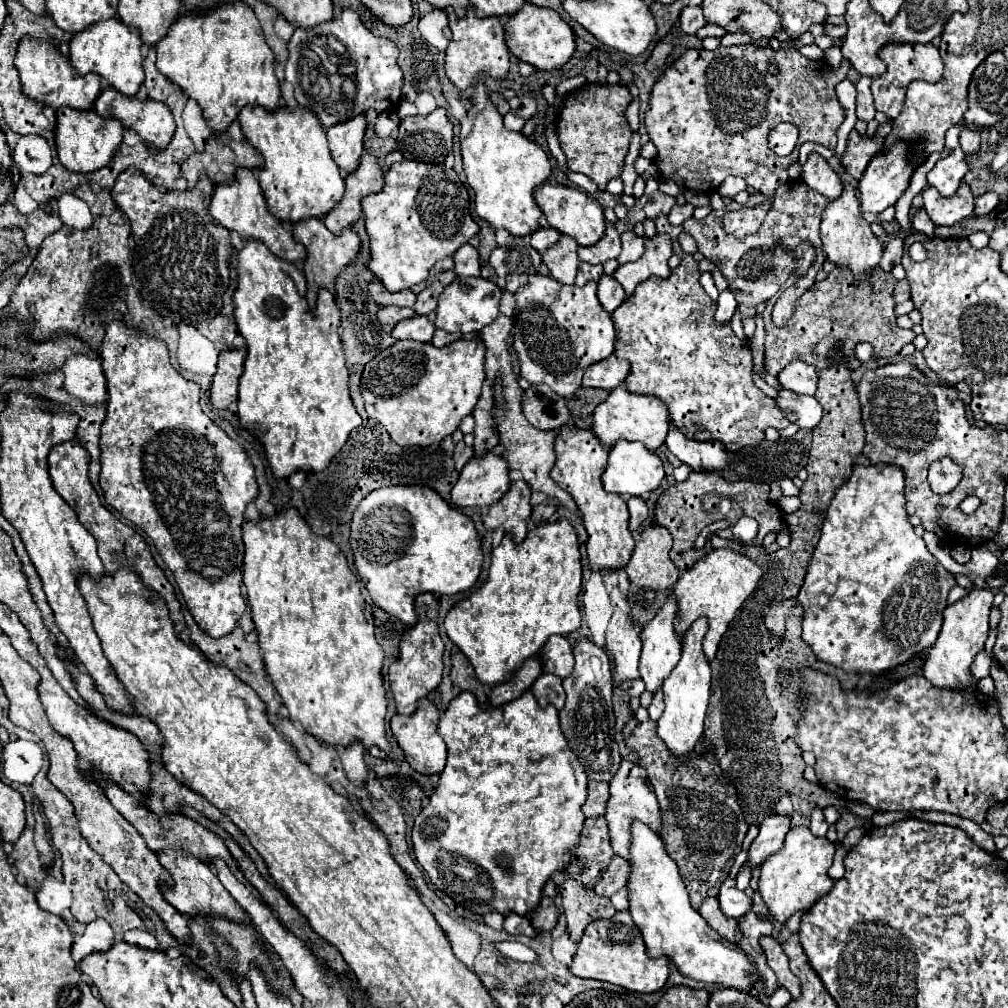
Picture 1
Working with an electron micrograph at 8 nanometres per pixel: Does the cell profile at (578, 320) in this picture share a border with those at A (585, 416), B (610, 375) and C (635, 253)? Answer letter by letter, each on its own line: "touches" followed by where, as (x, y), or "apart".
A: touches (574, 394)
B: touches (589, 366)
C: apart

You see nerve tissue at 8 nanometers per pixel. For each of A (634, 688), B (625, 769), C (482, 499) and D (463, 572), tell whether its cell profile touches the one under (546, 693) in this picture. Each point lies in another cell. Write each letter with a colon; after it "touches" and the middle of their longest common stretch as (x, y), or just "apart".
A: apart
B: apart
C: apart
D: apart

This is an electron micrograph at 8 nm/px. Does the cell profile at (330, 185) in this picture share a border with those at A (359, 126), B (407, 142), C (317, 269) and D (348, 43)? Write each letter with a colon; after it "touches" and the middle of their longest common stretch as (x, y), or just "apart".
A: touches (331, 155)
B: apart
C: touches (306, 220)
D: touches (315, 115)

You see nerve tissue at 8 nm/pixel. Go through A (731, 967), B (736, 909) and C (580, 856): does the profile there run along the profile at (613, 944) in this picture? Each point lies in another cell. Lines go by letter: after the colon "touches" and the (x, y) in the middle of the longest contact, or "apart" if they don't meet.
A: touches (644, 942)
B: apart
C: apart

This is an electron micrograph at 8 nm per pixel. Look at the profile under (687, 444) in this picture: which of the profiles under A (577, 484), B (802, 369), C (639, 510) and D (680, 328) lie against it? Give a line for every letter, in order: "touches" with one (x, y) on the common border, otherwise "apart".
A: apart
B: apart
C: apart
D: touches (700, 440)

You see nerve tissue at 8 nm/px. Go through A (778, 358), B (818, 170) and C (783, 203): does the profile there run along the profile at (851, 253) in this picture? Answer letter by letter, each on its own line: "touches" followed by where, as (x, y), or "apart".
A: touches (852, 272)
B: touches (840, 194)
C: touches (819, 227)

